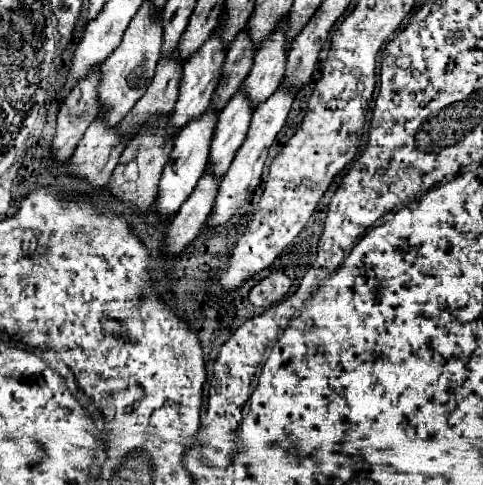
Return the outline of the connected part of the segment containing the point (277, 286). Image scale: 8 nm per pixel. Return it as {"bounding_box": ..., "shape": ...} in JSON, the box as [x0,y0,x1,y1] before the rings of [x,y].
{"bounding_box":[248,271,290,307],"shape":[[[272,271],[268,277],[260,279],[248,293],[248,301],[256,307],[270,307],[274,303],[278,303],[280,299],[286,297],[286,293],[290,291],[290,277],[286,277],[280,271]]]}

